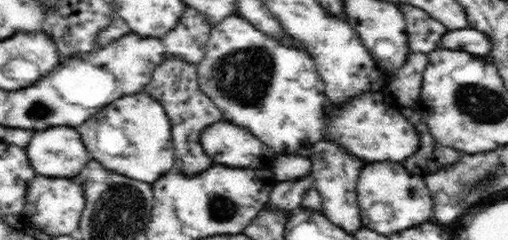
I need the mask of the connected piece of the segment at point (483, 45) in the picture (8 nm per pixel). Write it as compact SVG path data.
M471 26L468 29L451 30L445 32L437 48L439 47L469 51L471 54L486 59L492 50L489 37L487 37L483 31L475 30Z

